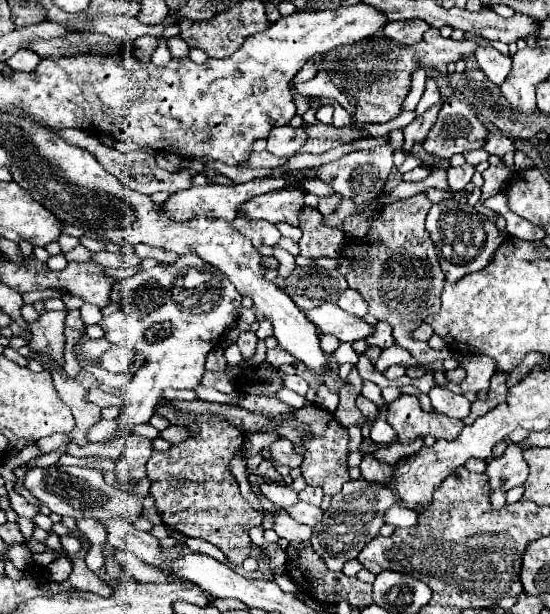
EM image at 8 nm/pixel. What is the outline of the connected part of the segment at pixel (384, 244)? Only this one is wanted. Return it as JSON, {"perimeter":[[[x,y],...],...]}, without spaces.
{"perimeter":[[[416,194],[412,198],[384,206],[378,214],[378,220],[374,222],[374,228],[370,228],[370,234],[364,238],[346,236],[342,254],[336,258],[336,270],[346,278],[348,286],[364,296],[372,316],[388,322],[394,328],[396,344],[410,350],[415,364],[420,366],[453,355],[448,348],[434,350],[428,346],[428,342],[412,338],[412,332],[422,324],[424,316],[440,308],[440,294],[444,286],[444,272],[440,270],[432,240],[424,230],[424,218],[430,206],[432,202],[426,194]]]}

